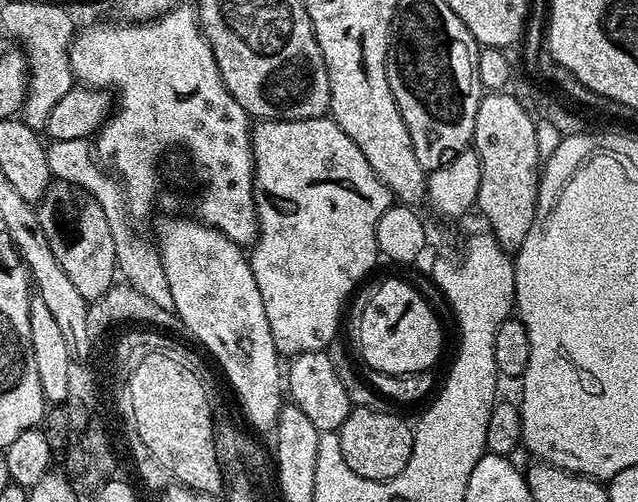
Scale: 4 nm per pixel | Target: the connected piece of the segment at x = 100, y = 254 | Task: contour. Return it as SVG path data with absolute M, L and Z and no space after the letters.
M53 180L44 198L37 204L36 216L39 224L42 225L42 231L46 233L47 240L50 241L54 257L58 258L62 269L66 272L66 277L70 277L70 281L74 281L75 288L78 293L82 293L84 299L91 301L102 297L102 293L109 291L117 278L113 236L102 208L96 200L89 197L84 199L78 209L76 225L69 239L60 235L56 209L58 204L67 199L68 193L71 191L72 187L66 182Z

